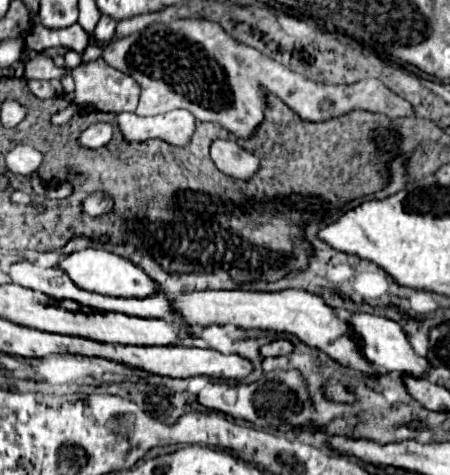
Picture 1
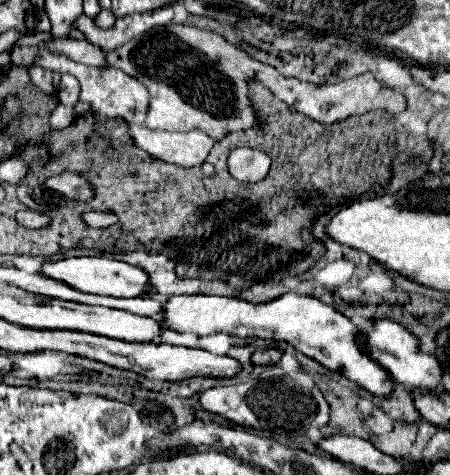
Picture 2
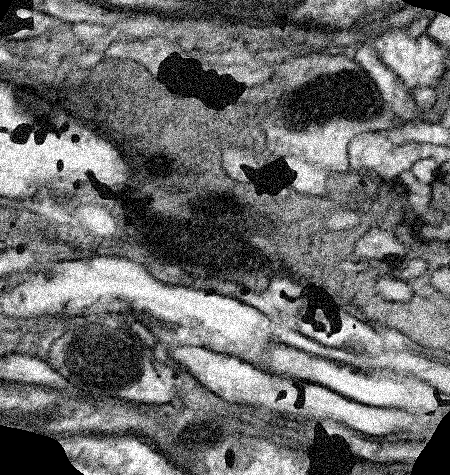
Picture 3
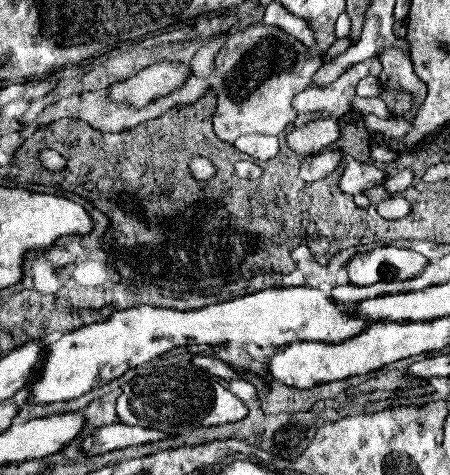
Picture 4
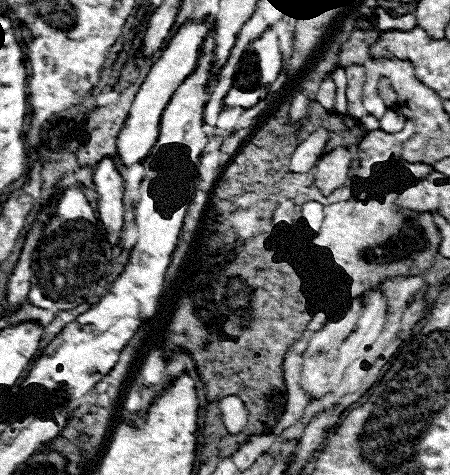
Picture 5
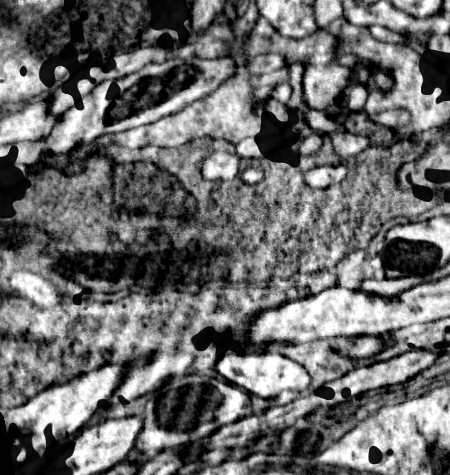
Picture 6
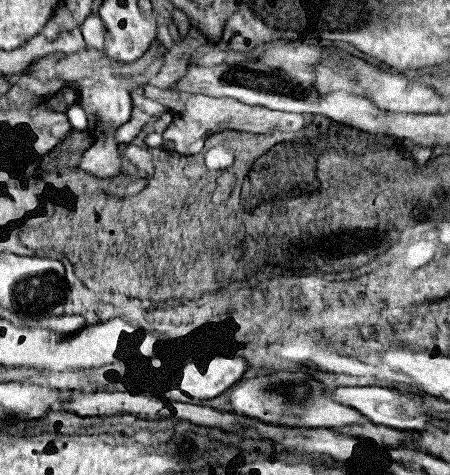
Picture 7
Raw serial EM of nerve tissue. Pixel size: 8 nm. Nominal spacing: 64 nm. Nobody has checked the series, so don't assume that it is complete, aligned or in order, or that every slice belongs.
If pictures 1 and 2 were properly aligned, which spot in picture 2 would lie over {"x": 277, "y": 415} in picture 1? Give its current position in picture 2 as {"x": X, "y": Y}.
{"x": 282, "y": 415}

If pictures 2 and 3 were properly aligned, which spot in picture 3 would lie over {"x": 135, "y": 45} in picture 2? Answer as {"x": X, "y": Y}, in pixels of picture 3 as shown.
{"x": 379, "y": 99}

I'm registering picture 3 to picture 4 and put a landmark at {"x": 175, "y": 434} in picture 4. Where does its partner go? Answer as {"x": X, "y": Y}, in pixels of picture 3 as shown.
{"x": 87, "y": 395}

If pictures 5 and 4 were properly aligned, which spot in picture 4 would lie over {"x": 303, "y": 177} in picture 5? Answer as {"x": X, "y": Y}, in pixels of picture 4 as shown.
{"x": 295, "y": 164}

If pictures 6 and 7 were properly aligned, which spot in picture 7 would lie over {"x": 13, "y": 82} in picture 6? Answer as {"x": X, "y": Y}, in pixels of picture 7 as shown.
{"x": 414, "y": 48}

